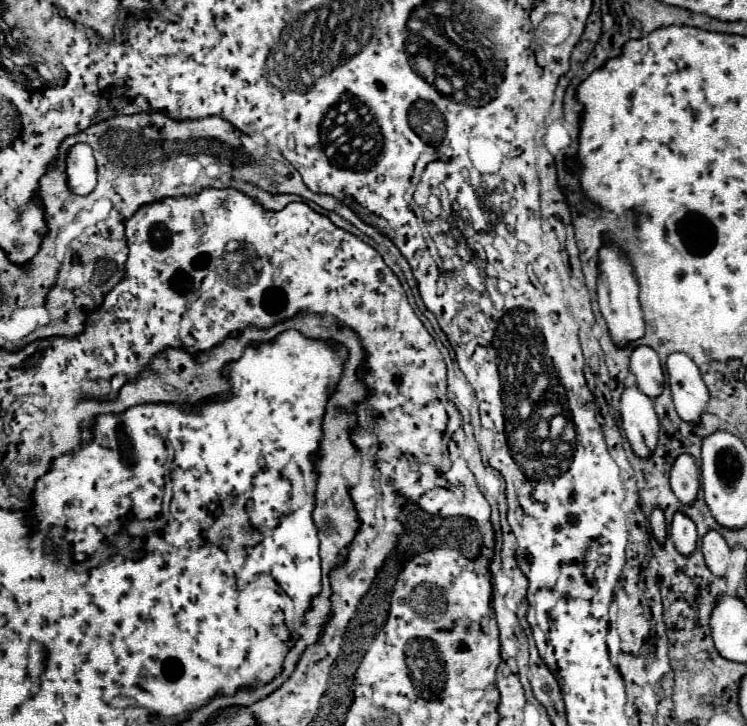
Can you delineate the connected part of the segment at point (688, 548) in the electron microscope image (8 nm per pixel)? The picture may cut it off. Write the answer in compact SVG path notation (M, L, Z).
M677 511L673 515L669 531L671 531L671 539L673 539L675 547L679 549L679 553L683 553L683 555L693 553L695 543L697 543L697 529L695 529L695 523L685 513Z

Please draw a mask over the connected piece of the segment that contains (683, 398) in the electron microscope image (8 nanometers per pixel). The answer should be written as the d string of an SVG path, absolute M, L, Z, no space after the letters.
M671 353L667 357L667 373L679 417L699 421L709 403L709 391L701 379L699 367L687 353Z

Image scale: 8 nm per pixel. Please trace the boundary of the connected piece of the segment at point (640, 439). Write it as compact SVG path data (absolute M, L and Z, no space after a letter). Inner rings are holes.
M637 383L625 385L621 395L621 425L635 455L647 457L647 453L655 449L659 419L653 409L653 399L647 397Z

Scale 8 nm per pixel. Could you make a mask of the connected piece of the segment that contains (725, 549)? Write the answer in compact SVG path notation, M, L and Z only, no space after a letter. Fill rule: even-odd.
M707 531L707 535L701 539L701 549L705 555L707 567L715 575L723 577L725 569L729 565L729 555L731 555L731 549L729 549L727 541L723 539L723 535L719 535L717 531Z

